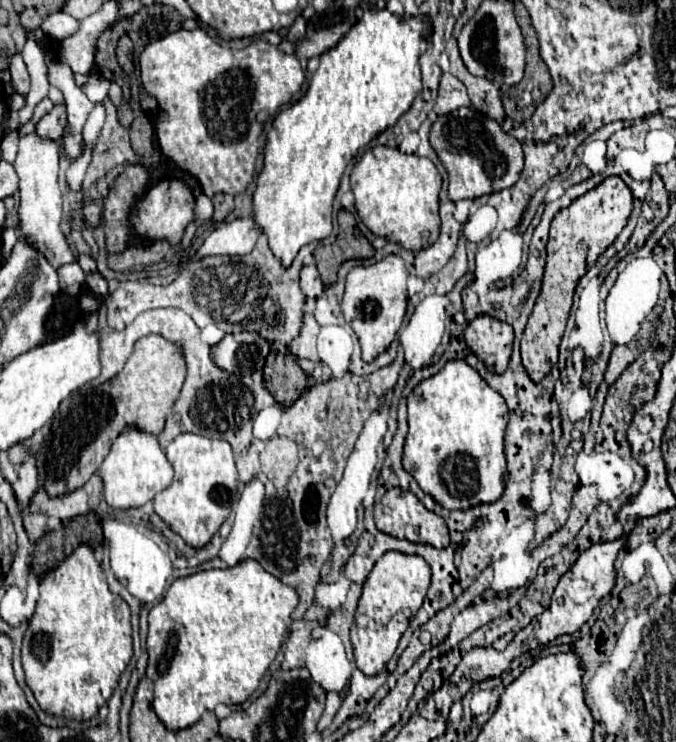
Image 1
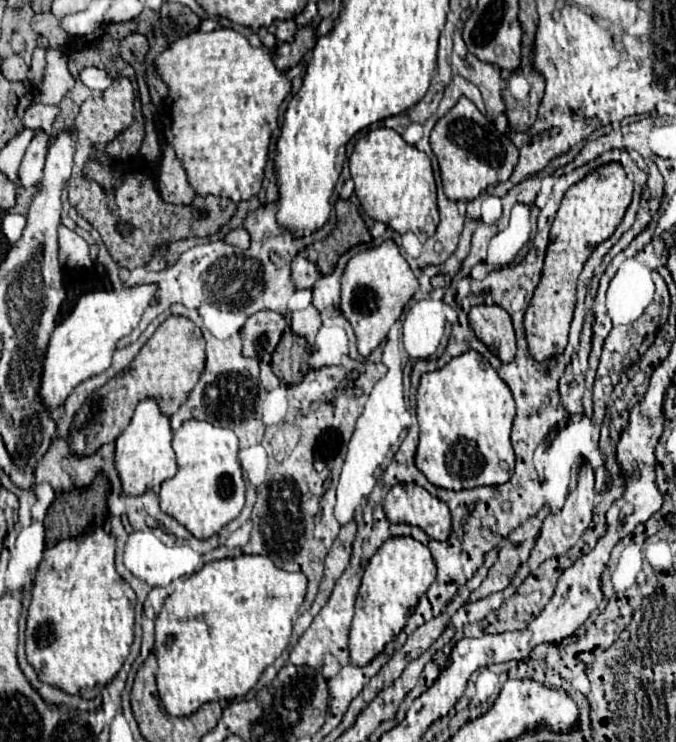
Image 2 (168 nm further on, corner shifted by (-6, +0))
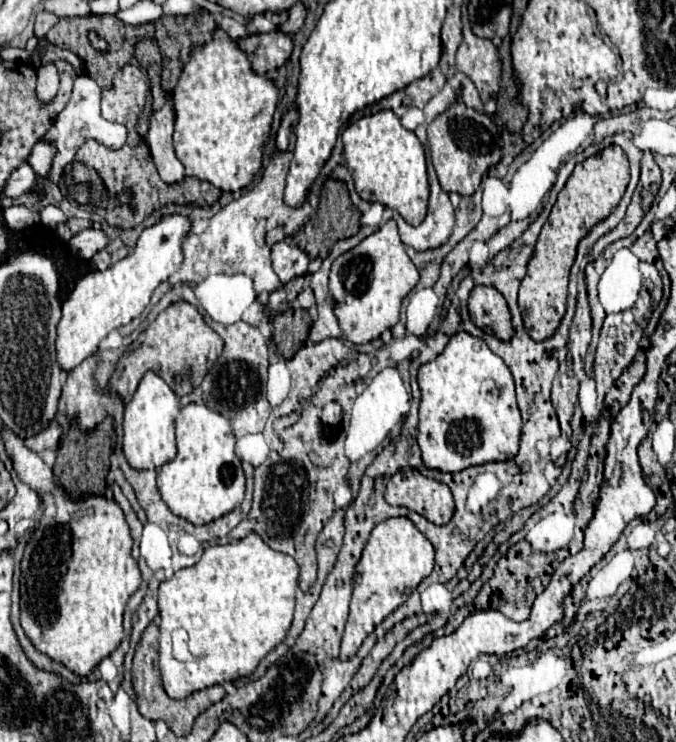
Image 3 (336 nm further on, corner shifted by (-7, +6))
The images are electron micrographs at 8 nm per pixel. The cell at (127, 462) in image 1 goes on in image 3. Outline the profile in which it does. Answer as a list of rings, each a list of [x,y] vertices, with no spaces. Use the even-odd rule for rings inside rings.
[[[146,372],[140,380],[132,400],[124,414],[124,454],[132,468],[138,470],[160,470],[166,462],[176,456],[176,434],[174,418],[180,412],[180,398],[174,390],[156,374]]]

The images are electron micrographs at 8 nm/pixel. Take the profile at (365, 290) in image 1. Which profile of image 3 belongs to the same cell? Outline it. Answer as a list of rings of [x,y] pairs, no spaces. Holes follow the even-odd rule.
[[[388,220],[384,226],[380,226],[376,232],[366,236],[358,246],[344,252],[332,262],[330,270],[330,298],[334,300],[334,314],[338,318],[342,334],[354,342],[354,344],[366,344],[374,338],[380,338],[384,330],[390,330],[400,316],[402,300],[408,296],[408,292],[418,284],[418,270],[408,258],[404,244],[400,242],[398,228],[394,220]]]

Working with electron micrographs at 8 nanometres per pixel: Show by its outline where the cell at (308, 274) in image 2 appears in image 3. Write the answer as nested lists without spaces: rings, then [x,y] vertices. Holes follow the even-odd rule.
[[[278,242],[272,246],[270,256],[272,256],[272,268],[280,276],[282,282],[288,282],[294,276],[308,274],[310,258],[298,246]]]

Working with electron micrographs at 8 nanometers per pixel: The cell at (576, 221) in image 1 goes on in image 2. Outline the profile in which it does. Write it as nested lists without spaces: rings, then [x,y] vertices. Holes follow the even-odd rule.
[[[615,162],[597,168],[565,192],[565,198],[551,226],[543,274],[525,314],[525,336],[529,344],[529,356],[533,356],[533,360],[543,362],[565,350],[575,308],[577,278],[593,248],[607,240],[621,224],[631,196],[633,182],[625,176],[623,166]]]

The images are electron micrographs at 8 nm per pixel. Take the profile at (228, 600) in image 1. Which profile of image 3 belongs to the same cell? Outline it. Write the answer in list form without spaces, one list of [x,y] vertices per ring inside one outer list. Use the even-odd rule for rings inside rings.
[[[250,532],[238,542],[208,546],[194,566],[180,568],[170,580],[164,580],[158,596],[158,628],[160,674],[166,694],[170,698],[186,698],[196,690],[252,674],[258,662],[288,634],[298,590],[298,572],[298,564],[292,556],[272,550],[258,534]]]

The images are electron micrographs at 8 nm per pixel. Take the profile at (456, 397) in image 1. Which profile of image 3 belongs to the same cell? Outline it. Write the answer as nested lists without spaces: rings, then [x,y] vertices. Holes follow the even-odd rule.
[[[456,332],[454,336],[450,336],[444,352],[420,366],[418,384],[422,390],[418,444],[422,450],[422,460],[428,468],[436,468],[442,472],[460,472],[470,466],[504,462],[516,456],[522,418],[516,404],[512,372],[508,370],[504,360],[486,346],[482,338],[476,338],[468,332]]]

